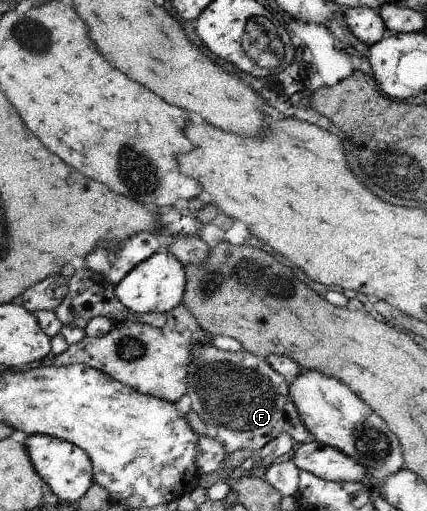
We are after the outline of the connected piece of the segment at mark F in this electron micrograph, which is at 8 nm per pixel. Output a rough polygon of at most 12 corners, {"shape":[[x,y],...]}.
{"shape":[[197,345],[186,394],[225,447],[316,441],[260,355]]}

